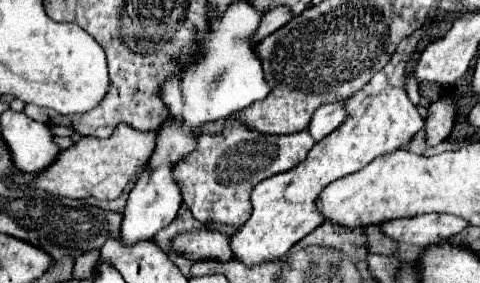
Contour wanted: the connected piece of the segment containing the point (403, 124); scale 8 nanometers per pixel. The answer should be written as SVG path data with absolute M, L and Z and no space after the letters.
M429 17L427 23L423 23L411 37L399 43L395 57L391 57L389 65L375 73L363 89L347 99L347 117L343 125L339 125L325 139L315 143L311 155L307 155L307 159L299 163L299 167L293 167L283 175L273 175L253 189L251 217L231 235L231 249L237 261L241 261L245 267L255 267L283 257L289 247L293 247L307 233L323 223L321 213L315 209L315 199L323 187L339 177L363 169L375 157L399 149L401 143L409 141L411 135L423 129L423 117L417 113L417 107L407 97L405 79L409 61L413 59L413 53L417 51L419 43L425 39L425 33L431 29L433 23L435 17Z

